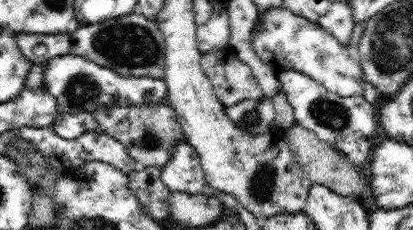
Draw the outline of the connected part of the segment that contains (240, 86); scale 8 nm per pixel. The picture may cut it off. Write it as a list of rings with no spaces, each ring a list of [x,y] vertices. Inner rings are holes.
[[[217,49],[200,58],[200,65],[211,80],[215,96],[223,106],[233,106],[241,100],[265,97],[251,67],[235,56],[234,49]]]

